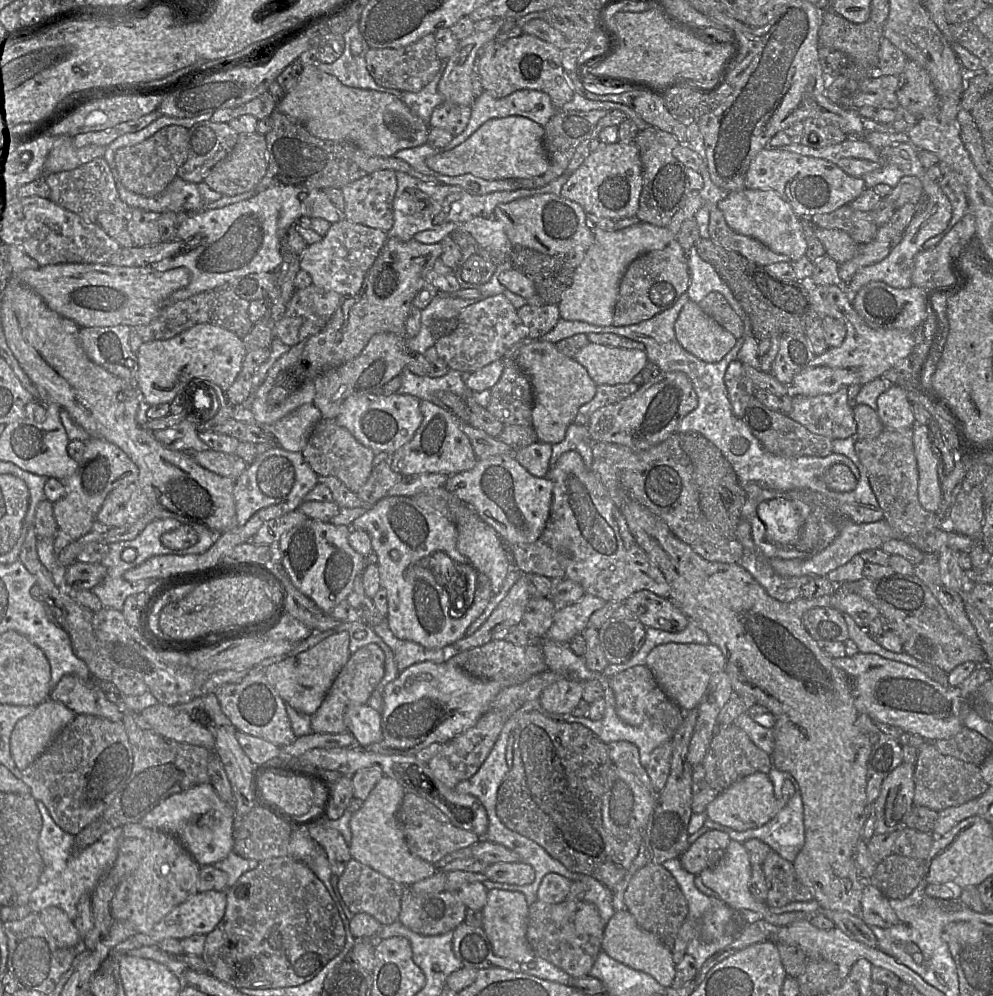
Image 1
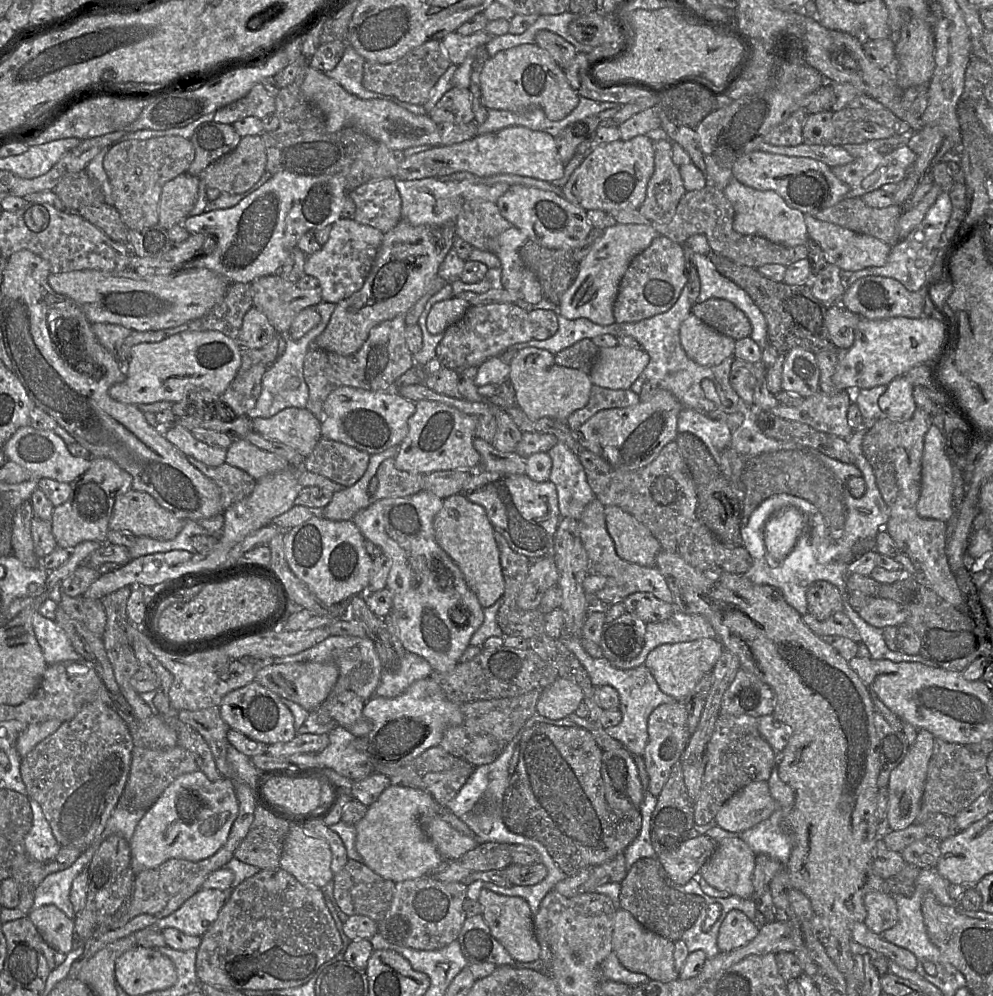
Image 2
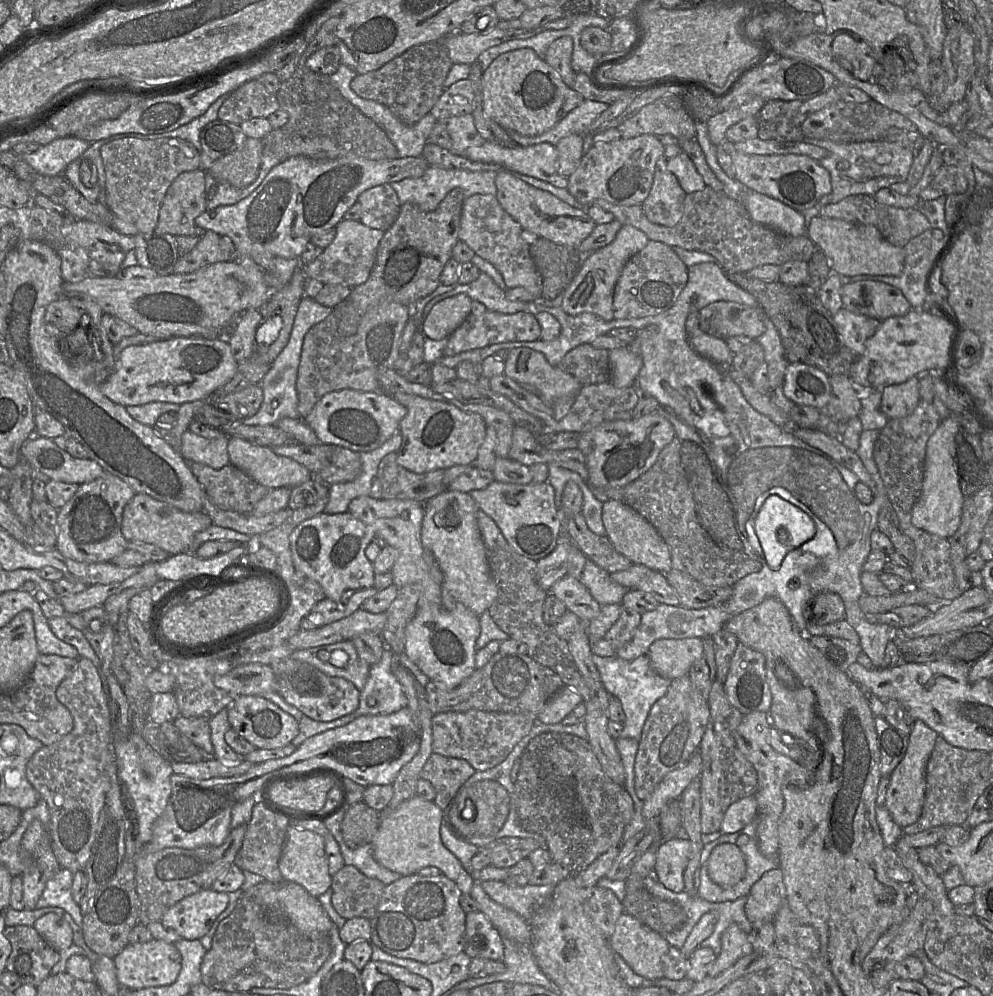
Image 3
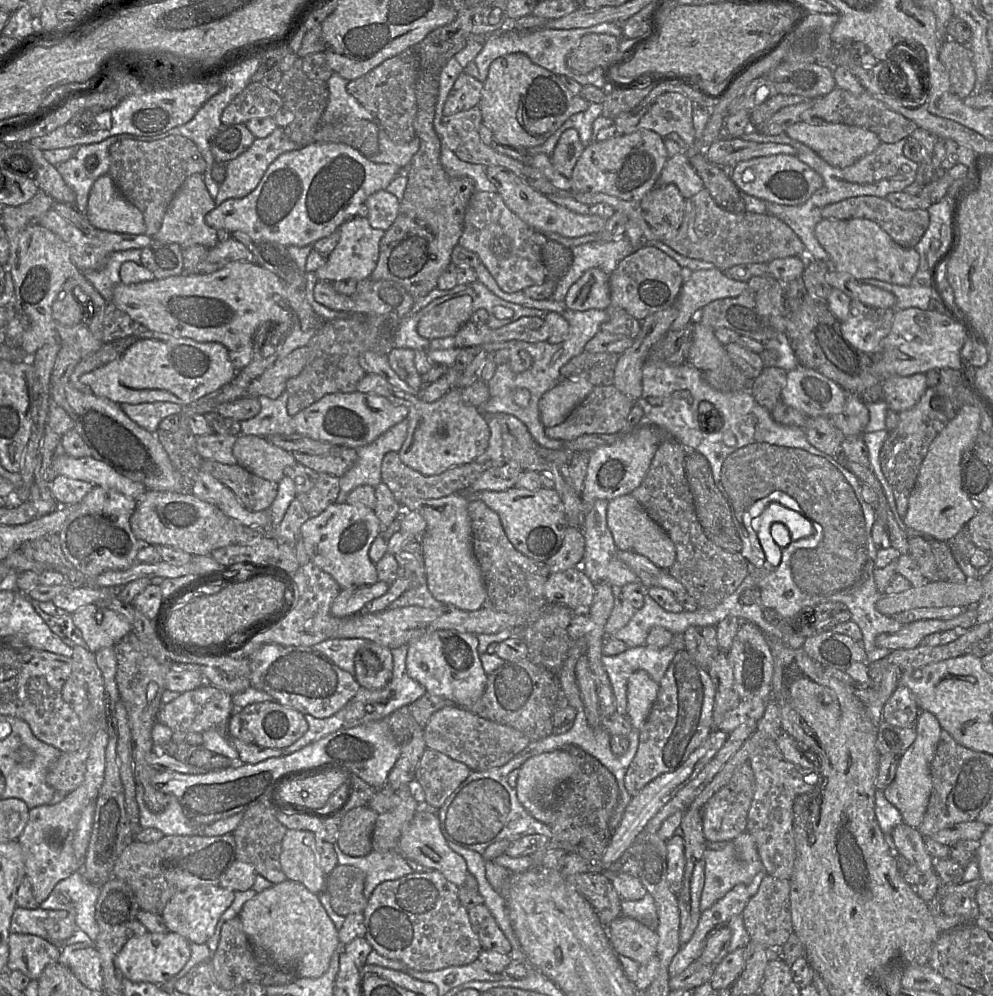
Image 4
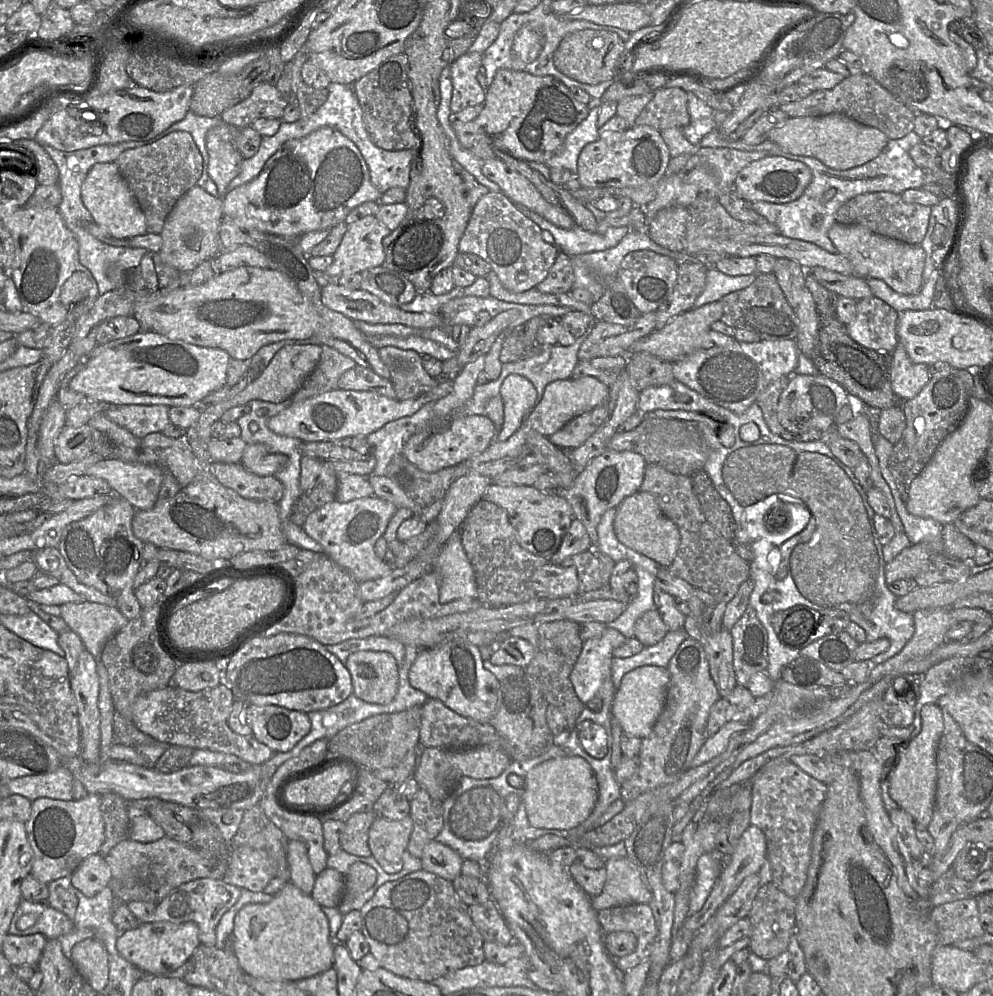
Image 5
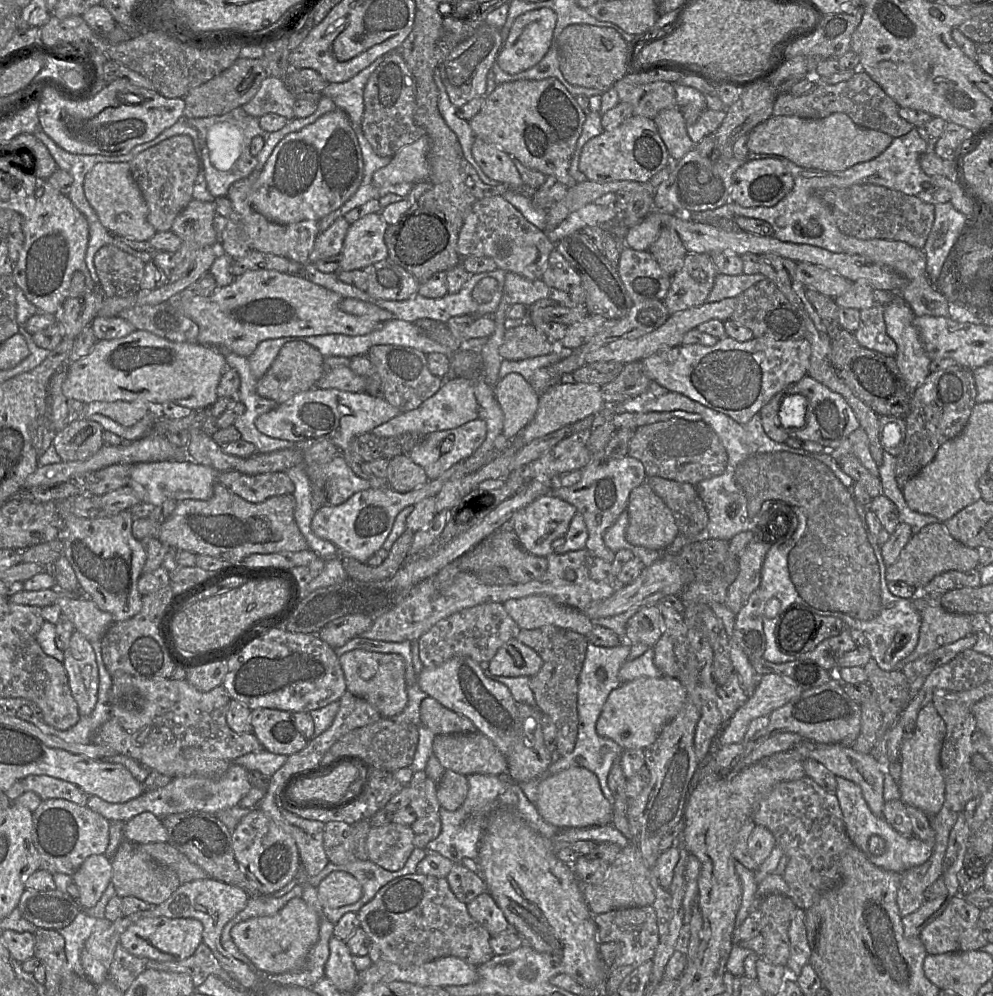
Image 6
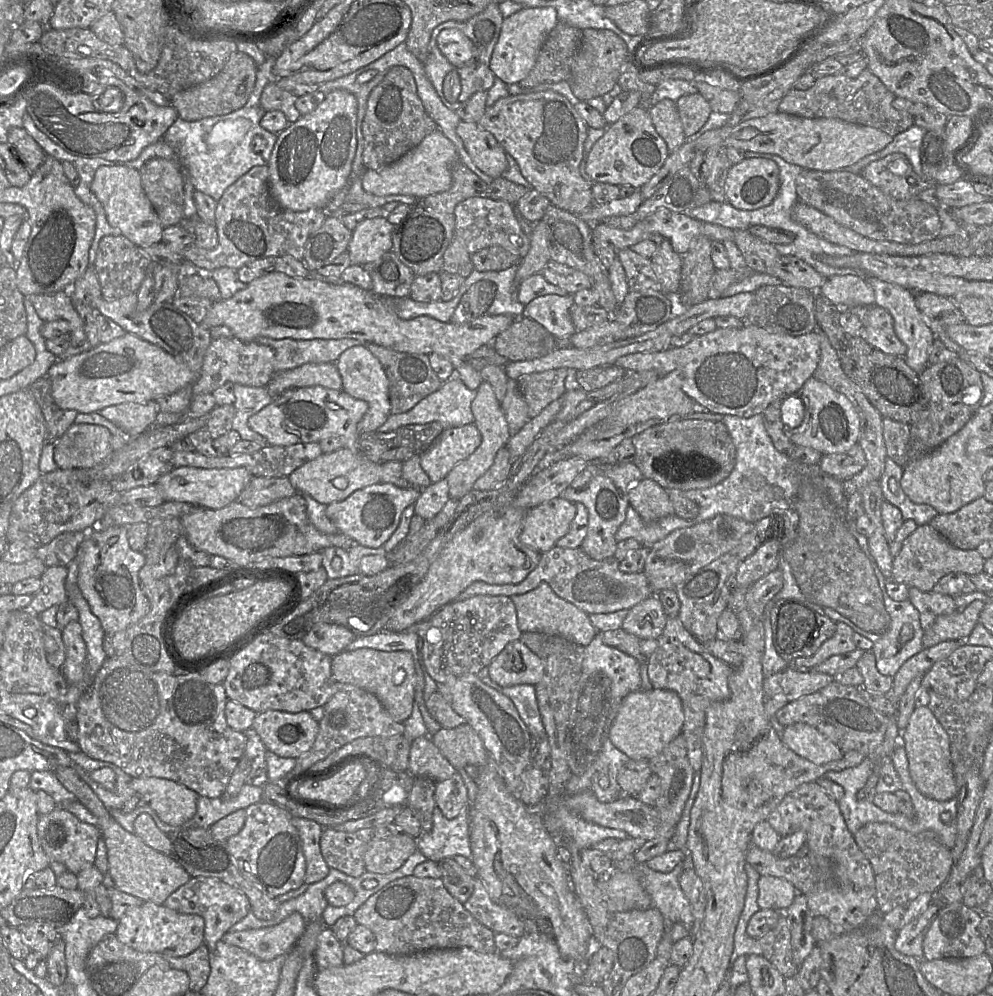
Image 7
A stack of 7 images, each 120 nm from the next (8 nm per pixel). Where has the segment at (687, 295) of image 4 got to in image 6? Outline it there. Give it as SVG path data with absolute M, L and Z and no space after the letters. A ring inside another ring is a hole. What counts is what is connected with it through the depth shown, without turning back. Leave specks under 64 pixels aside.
M717 273L712 290L706 302L718 302L725 298L738 297L752 285L767 278L761 273L726 275Z

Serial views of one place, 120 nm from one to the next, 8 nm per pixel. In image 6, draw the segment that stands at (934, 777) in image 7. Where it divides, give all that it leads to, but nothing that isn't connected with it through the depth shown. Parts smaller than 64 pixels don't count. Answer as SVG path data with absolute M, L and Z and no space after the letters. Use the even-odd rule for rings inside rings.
M930 702L919 711L915 729L906 733L900 748L900 799L905 805L912 805L923 811L929 819L936 816L945 800L945 782L940 765L945 735L945 722Z

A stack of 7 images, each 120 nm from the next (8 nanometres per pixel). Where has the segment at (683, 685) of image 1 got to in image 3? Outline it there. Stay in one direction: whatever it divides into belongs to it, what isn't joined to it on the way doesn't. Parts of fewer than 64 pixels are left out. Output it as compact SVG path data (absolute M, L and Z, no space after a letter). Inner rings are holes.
M700 638L658 639L647 653L655 672L669 680L688 675L702 654L703 640Z

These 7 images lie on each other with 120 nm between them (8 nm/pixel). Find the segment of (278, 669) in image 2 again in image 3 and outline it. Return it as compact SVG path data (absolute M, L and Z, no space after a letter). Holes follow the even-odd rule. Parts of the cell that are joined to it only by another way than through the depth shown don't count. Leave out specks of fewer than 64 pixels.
M261 663L237 666L227 674L215 676L214 684L234 697L277 692L277 683L271 666Z

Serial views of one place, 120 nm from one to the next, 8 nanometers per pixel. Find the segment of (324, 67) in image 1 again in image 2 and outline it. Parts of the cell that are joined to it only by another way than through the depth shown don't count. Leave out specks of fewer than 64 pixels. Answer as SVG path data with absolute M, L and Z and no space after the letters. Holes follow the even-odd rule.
M346 45L344 54L336 67L325 71L325 75L336 80L347 92L360 99L383 99L392 96L366 90L362 85L363 65L365 60L350 45Z

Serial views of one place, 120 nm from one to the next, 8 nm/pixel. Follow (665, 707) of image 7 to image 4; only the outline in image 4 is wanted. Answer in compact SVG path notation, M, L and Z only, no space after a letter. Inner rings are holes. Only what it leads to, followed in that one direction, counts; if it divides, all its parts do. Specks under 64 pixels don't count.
M644 670L632 673L627 684L627 718L640 730L657 698L659 683Z

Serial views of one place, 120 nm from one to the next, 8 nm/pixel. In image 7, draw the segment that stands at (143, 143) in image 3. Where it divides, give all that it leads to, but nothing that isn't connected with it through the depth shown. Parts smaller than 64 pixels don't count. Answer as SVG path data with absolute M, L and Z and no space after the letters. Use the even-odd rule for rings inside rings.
M153 158L139 173L143 190L161 225L167 228L184 220L184 177L179 159Z

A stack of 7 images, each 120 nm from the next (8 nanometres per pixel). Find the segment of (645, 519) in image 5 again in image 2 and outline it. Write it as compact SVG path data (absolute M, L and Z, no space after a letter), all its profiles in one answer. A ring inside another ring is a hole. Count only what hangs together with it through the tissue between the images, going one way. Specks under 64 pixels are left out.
M605 506L605 520L609 535L613 539L617 555L628 562L654 567L658 553L663 549L650 530L634 516L618 506Z

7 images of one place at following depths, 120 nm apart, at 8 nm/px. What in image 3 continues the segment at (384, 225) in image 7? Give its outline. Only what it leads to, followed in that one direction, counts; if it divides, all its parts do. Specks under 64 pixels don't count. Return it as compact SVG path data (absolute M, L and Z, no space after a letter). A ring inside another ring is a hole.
M342 219L335 227L332 242L311 263L304 266L306 281L313 278L323 284L340 284L353 288L364 283L375 264L377 248L384 231L366 226L360 220Z

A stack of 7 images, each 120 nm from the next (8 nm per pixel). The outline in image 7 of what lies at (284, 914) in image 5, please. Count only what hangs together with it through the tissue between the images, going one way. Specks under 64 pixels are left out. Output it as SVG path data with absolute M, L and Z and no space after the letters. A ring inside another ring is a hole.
M294 912L275 926L227 932L222 940L237 946L263 961L288 954L305 932L307 923Z

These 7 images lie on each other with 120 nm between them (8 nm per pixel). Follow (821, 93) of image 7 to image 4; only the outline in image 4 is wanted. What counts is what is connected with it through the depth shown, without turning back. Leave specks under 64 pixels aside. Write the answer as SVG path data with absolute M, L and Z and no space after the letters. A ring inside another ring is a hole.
M838 87L825 96L814 98L812 107L802 113L801 121L811 125L839 123L862 127L875 133L883 143L898 142L907 136L911 136L917 128L914 121L893 111L869 92L864 91L860 95L853 95Z

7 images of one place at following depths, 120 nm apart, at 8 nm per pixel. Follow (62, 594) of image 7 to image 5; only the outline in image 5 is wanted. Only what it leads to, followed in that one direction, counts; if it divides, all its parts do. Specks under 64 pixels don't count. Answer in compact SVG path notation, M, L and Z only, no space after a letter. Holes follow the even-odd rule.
M86 600L78 603L69 602L62 604L60 609L61 618L63 618L68 627L81 638L85 649L88 650L95 658L101 658L101 652L107 641L121 630L129 621L117 607L89 602Z

